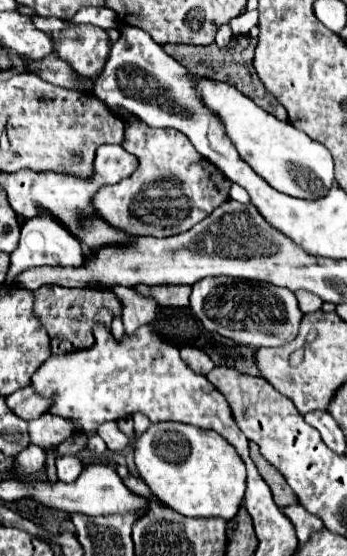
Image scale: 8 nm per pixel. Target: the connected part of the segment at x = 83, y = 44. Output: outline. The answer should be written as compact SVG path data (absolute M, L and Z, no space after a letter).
M37 17L33 19L33 23L41 29L41 31L47 31L49 35L53 35L53 41L55 41L55 51L61 55L61 59L65 59L79 75L85 75L85 77L97 77L107 59L109 59L109 51L111 51L111 45L109 45L109 35L105 29L101 27L95 27L95 25L71 25L63 19L55 19L55 17Z

